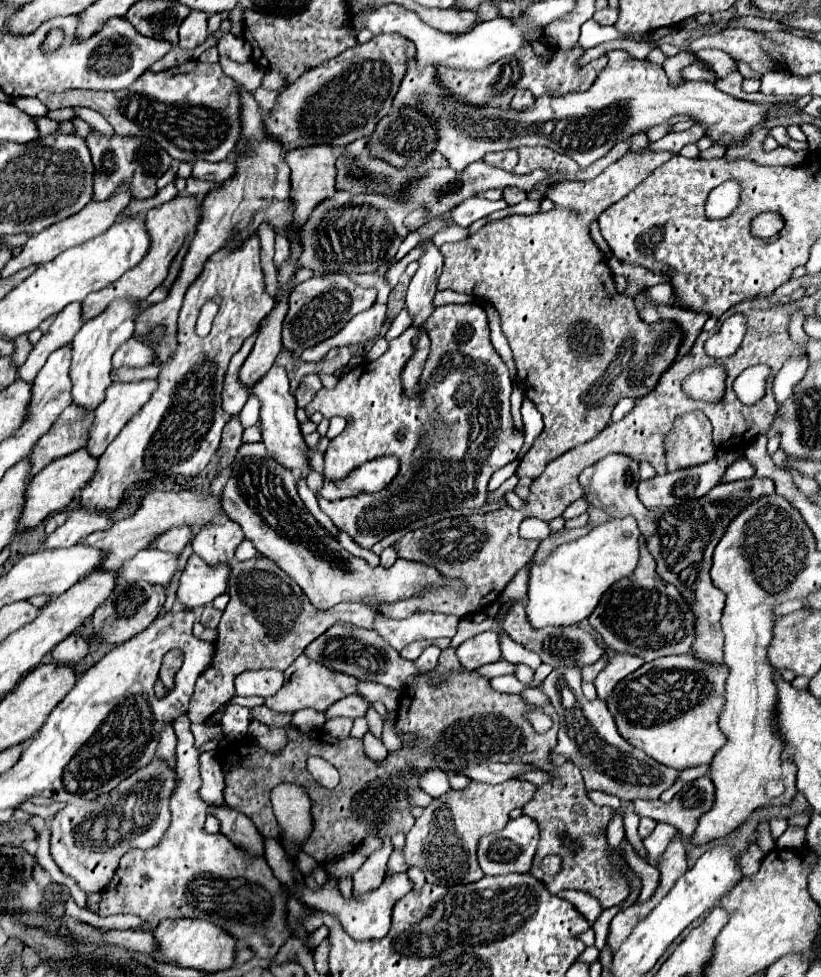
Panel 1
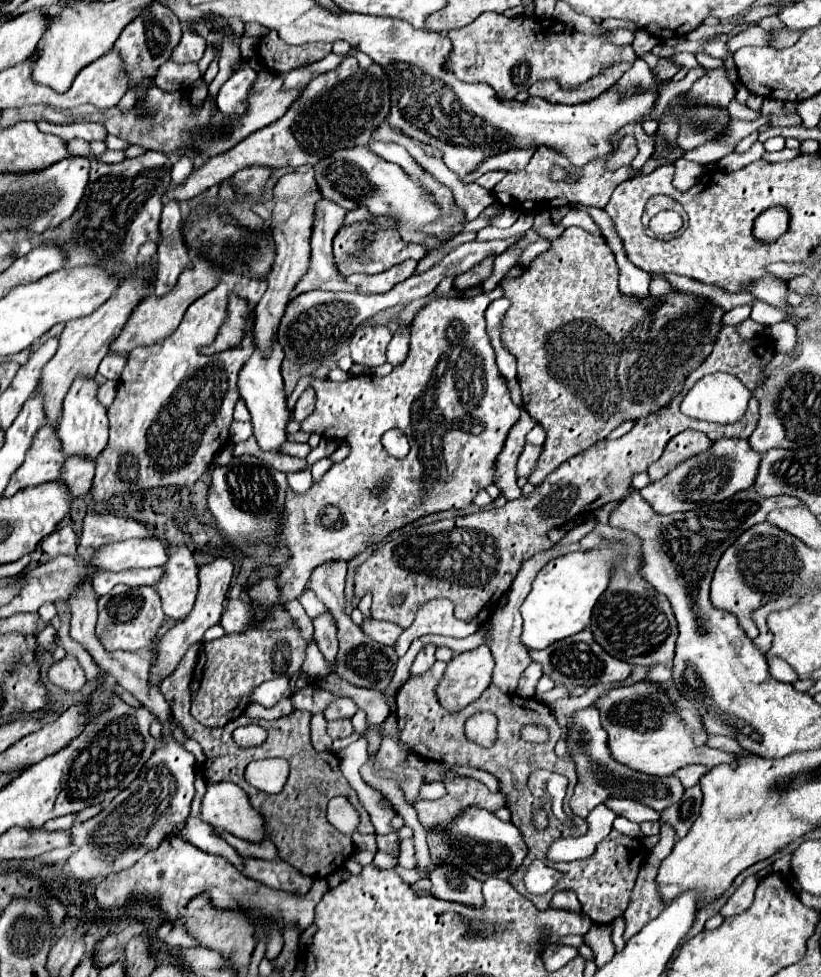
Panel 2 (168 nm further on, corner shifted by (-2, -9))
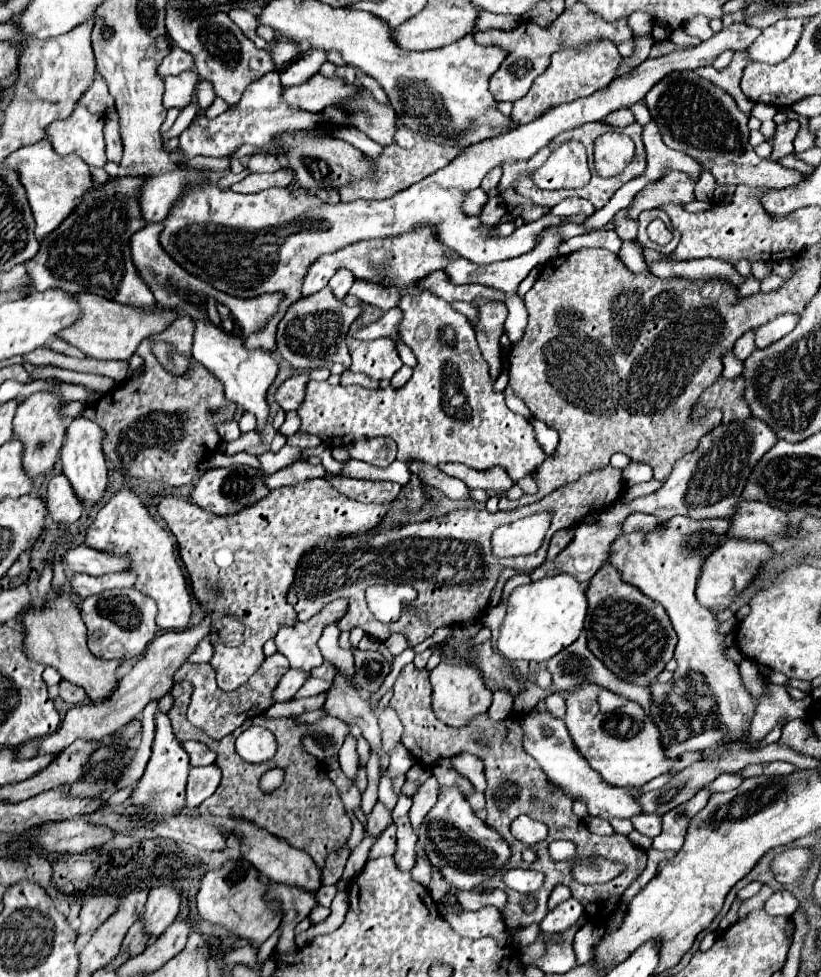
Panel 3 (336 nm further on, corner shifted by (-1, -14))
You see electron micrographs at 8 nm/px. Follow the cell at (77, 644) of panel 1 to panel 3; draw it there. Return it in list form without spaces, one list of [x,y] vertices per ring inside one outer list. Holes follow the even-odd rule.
[[[62,680],[62,682],[60,682],[60,698],[62,698],[64,702],[68,702],[68,704],[76,706],[76,704],[84,702],[84,698],[86,698],[86,692],[84,692],[80,686],[74,686],[72,682],[66,682],[66,680]]]

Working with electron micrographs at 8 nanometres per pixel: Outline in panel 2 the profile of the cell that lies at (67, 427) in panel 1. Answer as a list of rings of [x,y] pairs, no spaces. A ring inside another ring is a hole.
[[[45,425],[35,435],[35,445],[27,453],[27,461],[13,473],[5,497],[15,495],[19,489],[41,485],[47,481],[55,481],[63,471],[65,455],[57,437],[57,429],[53,425]]]

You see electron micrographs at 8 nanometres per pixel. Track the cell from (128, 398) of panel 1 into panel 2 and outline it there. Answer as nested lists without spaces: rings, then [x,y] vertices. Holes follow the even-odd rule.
[[[71,455],[65,459],[65,467],[59,479],[71,489],[73,497],[79,497],[89,491],[93,475],[95,475],[95,465],[97,465],[97,459],[93,457]]]

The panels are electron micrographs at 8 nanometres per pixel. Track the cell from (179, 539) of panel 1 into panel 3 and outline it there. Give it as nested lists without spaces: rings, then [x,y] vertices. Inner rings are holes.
[[[86,544],[74,546],[64,554],[64,562],[72,572],[84,572],[90,576],[100,576],[106,572],[128,570],[126,558],[114,558],[112,554],[102,554]]]

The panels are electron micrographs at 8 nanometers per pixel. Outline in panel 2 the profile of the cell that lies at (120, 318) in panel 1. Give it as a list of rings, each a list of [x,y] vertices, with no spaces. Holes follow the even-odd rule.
[[[87,375],[75,377],[63,401],[63,415],[57,427],[65,455],[79,453],[79,455],[97,457],[105,449],[107,437],[109,437],[109,421],[107,421],[107,407],[99,403],[97,393],[99,393],[99,383],[93,377],[87,377]]]

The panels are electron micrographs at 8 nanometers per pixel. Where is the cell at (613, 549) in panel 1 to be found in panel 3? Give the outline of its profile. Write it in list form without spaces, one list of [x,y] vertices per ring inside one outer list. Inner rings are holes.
[[[570,574],[550,576],[512,590],[496,648],[508,660],[544,664],[578,640],[586,618],[586,590]]]

